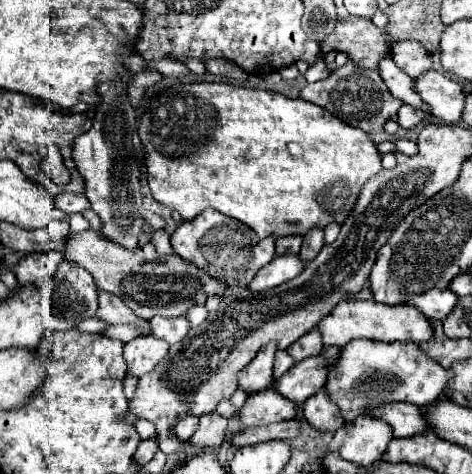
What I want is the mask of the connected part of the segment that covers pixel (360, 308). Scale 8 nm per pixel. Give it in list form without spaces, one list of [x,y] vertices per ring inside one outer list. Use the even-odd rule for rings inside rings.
[[[350,299],[350,301],[340,301],[338,307],[332,309],[330,317],[322,319],[318,323],[318,331],[324,339],[324,345],[336,345],[344,347],[352,339],[372,339],[372,341],[384,341],[384,343],[394,343],[394,341],[414,341],[414,343],[424,343],[432,339],[432,327],[428,319],[412,305],[382,305],[376,301],[360,301],[360,299]]]

